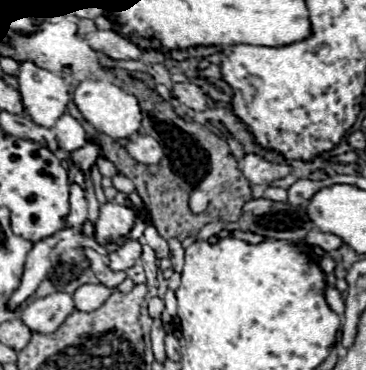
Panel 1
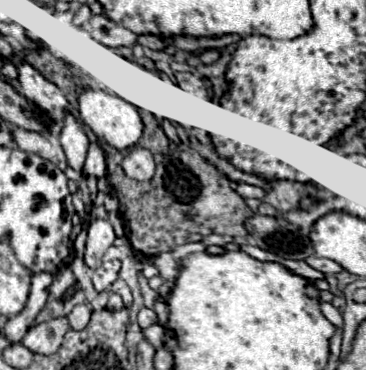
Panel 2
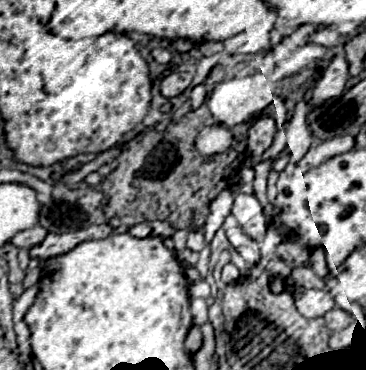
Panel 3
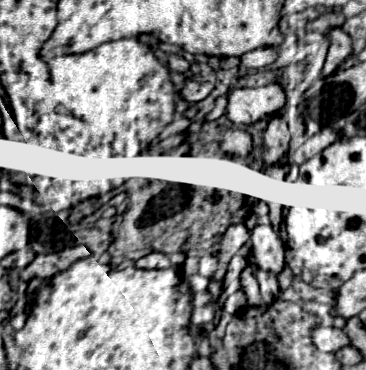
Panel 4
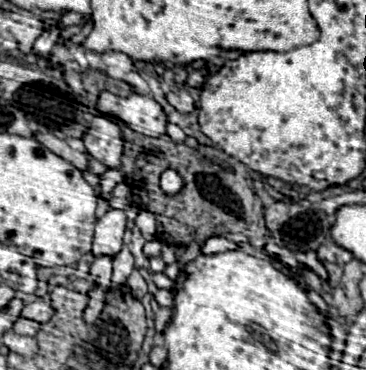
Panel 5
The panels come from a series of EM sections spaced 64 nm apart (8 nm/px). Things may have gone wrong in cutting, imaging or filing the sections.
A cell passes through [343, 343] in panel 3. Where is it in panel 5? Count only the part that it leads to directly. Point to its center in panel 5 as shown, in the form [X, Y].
[25, 346]

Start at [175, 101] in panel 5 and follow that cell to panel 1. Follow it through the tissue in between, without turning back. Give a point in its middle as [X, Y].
[191, 95]

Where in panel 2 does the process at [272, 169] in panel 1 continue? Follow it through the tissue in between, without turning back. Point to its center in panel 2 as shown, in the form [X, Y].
[250, 192]

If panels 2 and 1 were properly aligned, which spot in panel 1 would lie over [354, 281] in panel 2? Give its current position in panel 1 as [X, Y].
[360, 261]

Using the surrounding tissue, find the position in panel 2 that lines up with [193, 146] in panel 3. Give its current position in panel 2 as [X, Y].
[156, 173]

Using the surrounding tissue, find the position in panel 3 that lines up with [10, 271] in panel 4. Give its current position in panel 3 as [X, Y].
[18, 250]

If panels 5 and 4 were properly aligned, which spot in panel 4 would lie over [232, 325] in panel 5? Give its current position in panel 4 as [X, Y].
[110, 322]

